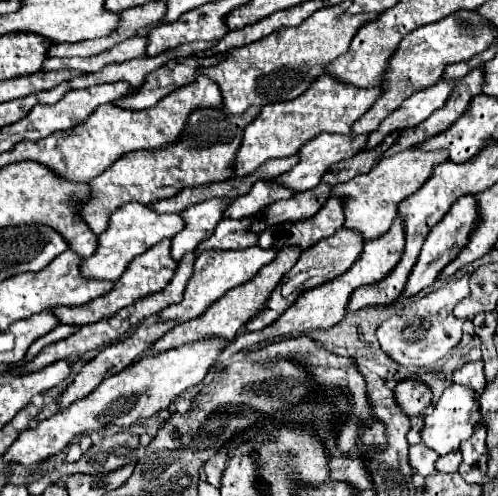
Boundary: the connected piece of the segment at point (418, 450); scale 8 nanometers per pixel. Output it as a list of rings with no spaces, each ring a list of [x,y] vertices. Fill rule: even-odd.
[[[418,443],[418,445],[410,447],[410,465],[422,477],[428,477],[436,471],[434,469],[436,459],[438,459],[438,453],[434,449],[426,447],[424,443]]]

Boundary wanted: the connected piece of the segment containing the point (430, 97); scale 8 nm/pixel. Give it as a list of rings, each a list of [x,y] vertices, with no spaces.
[[[440,79],[436,85],[414,93],[410,99],[406,99],[406,103],[402,103],[398,111],[394,111],[390,117],[382,121],[382,135],[386,137],[396,129],[416,127],[418,123],[428,119],[436,109],[444,107],[454,85],[454,79]]]

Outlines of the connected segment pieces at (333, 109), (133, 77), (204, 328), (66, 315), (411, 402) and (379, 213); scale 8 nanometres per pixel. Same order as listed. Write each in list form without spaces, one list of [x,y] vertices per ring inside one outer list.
[[[322,75],[310,85],[304,95],[292,101],[262,107],[260,115],[244,129],[244,141],[236,155],[236,177],[250,175],[272,157],[296,155],[302,143],[308,143],[320,133],[348,135],[354,121],[360,119],[374,105],[380,93],[382,87],[368,87],[366,91],[358,91],[358,87],[342,87],[342,83],[334,83],[334,79]]]
[[[162,53],[162,55],[156,55],[156,57],[144,55],[144,57],[138,57],[138,59],[126,61],[126,63],[108,65],[98,73],[88,73],[88,75],[82,75],[82,77],[74,77],[70,83],[72,83],[72,89],[84,89],[84,87],[114,83],[114,81],[128,81],[132,87],[140,87],[148,73],[162,67],[172,57],[174,57],[172,53]]]
[[[284,247],[276,259],[272,263],[268,263],[266,267],[262,267],[254,279],[250,279],[248,283],[242,283],[238,285],[234,291],[228,291],[222,299],[218,299],[218,303],[214,303],[214,307],[208,307],[198,319],[192,319],[192,321],[186,321],[186,323],[178,323],[174,329],[170,329],[162,339],[158,339],[150,351],[152,353],[162,353],[162,351],[168,351],[168,349],[174,349],[174,347],[180,347],[184,343],[192,343],[192,341],[200,341],[200,339],[206,339],[206,337],[212,337],[212,335],[220,335],[224,339],[234,339],[238,333],[242,333],[242,327],[244,323],[248,323],[250,319],[254,319],[266,305],[270,293],[274,291],[274,287],[280,283],[280,279],[296,265],[298,257],[300,257],[302,251],[298,251],[298,247]]]
[[[164,239],[162,243],[150,247],[150,251],[138,255],[130,263],[130,267],[124,271],[124,275],[116,281],[116,287],[110,293],[106,293],[98,299],[92,299],[90,303],[78,305],[78,307],[56,307],[54,313],[62,323],[70,323],[70,325],[88,325],[88,323],[100,321],[104,317],[112,317],[120,309],[130,307],[134,301],[144,299],[146,295],[162,291],[166,287],[166,283],[170,283],[170,279],[174,277],[176,269],[178,269],[178,261],[174,261],[172,255],[170,255],[170,239]]]
[[[414,377],[400,381],[396,385],[394,393],[396,393],[398,405],[410,417],[422,415],[430,407],[430,403],[432,403],[432,391],[430,391],[430,387],[424,381],[414,379]]]
[[[414,147],[396,153],[392,157],[384,157],[382,163],[374,165],[374,169],[368,175],[358,175],[346,183],[336,185],[332,189],[332,195],[344,197],[344,215],[346,215],[344,227],[360,231],[366,241],[384,235],[398,215],[398,203],[410,197],[414,191],[418,191],[430,177],[430,171],[446,161],[448,161],[446,151],[426,153],[420,147]]]

